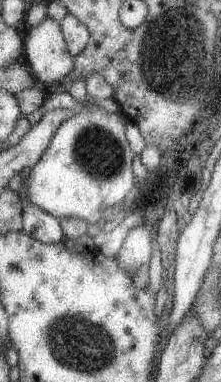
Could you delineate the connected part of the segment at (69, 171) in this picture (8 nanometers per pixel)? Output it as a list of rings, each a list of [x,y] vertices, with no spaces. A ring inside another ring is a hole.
[[[83,108],[59,126],[41,159],[27,179],[27,199],[41,211],[59,219],[77,217],[97,224],[99,209],[121,203],[135,185],[131,169],[133,149],[125,137],[125,123],[119,113]]]

